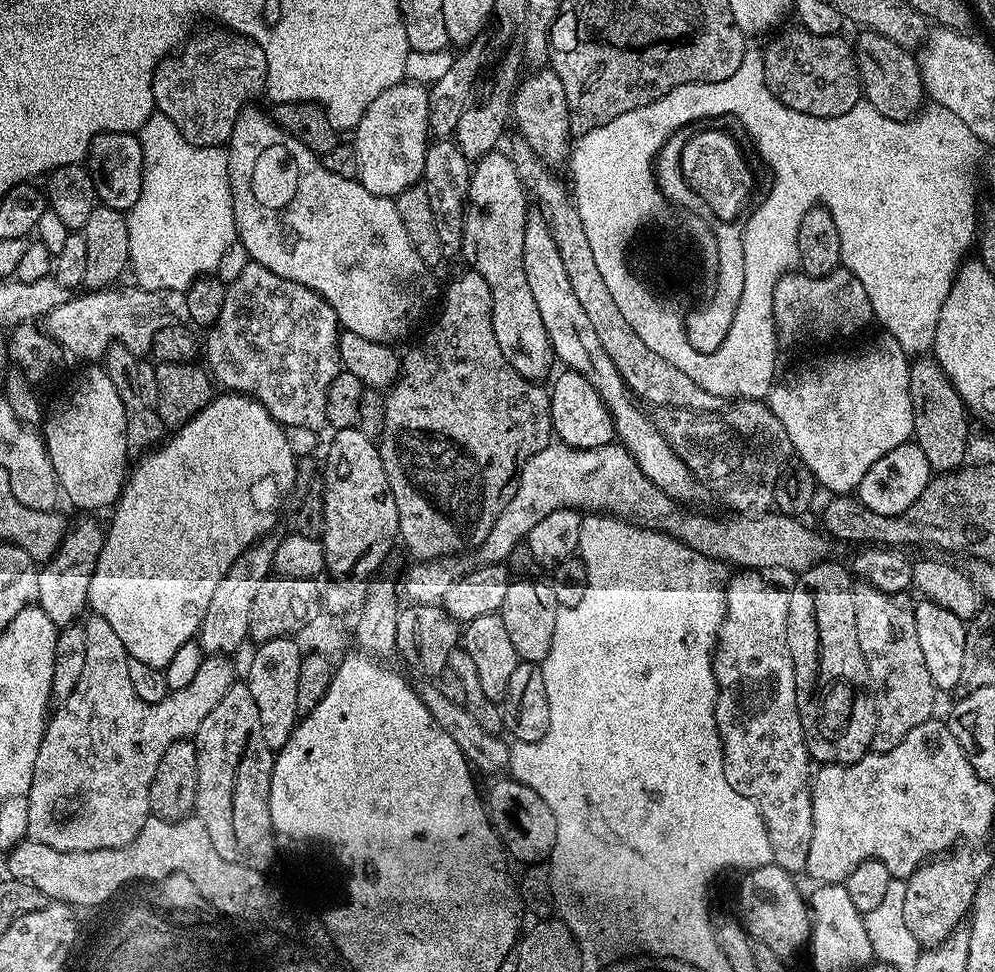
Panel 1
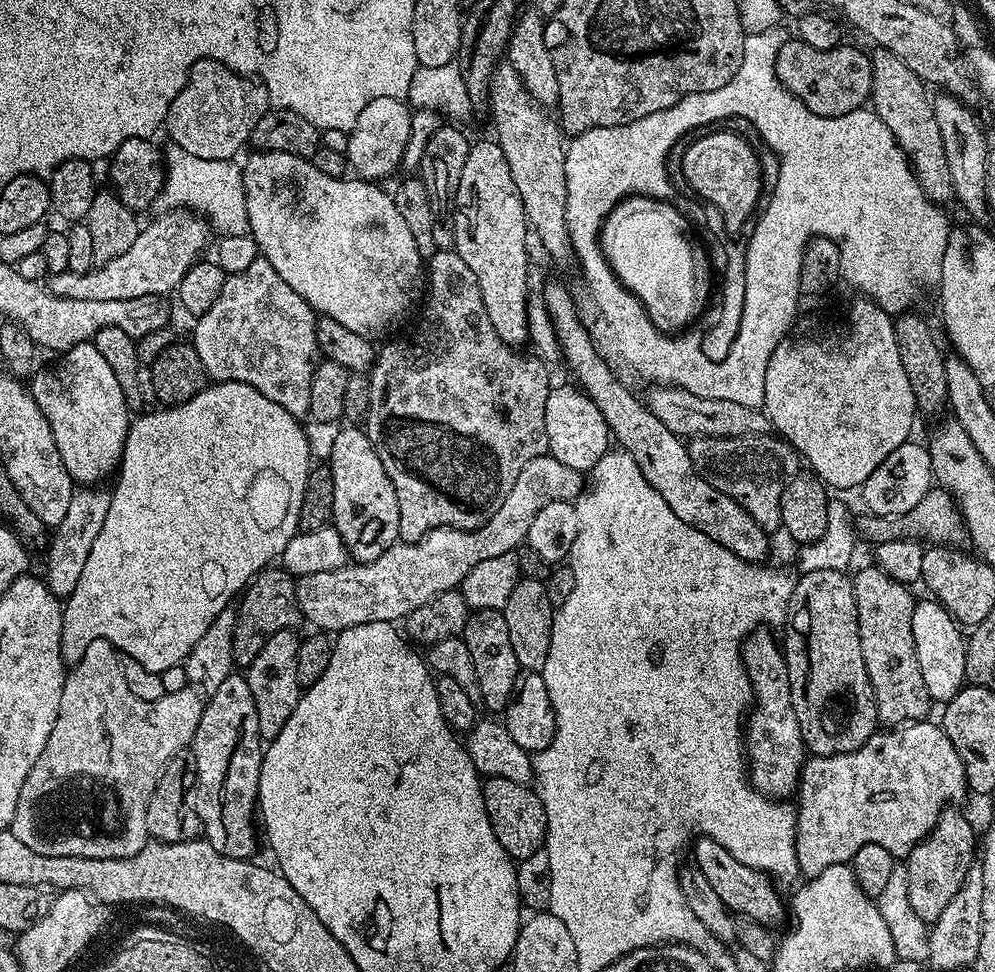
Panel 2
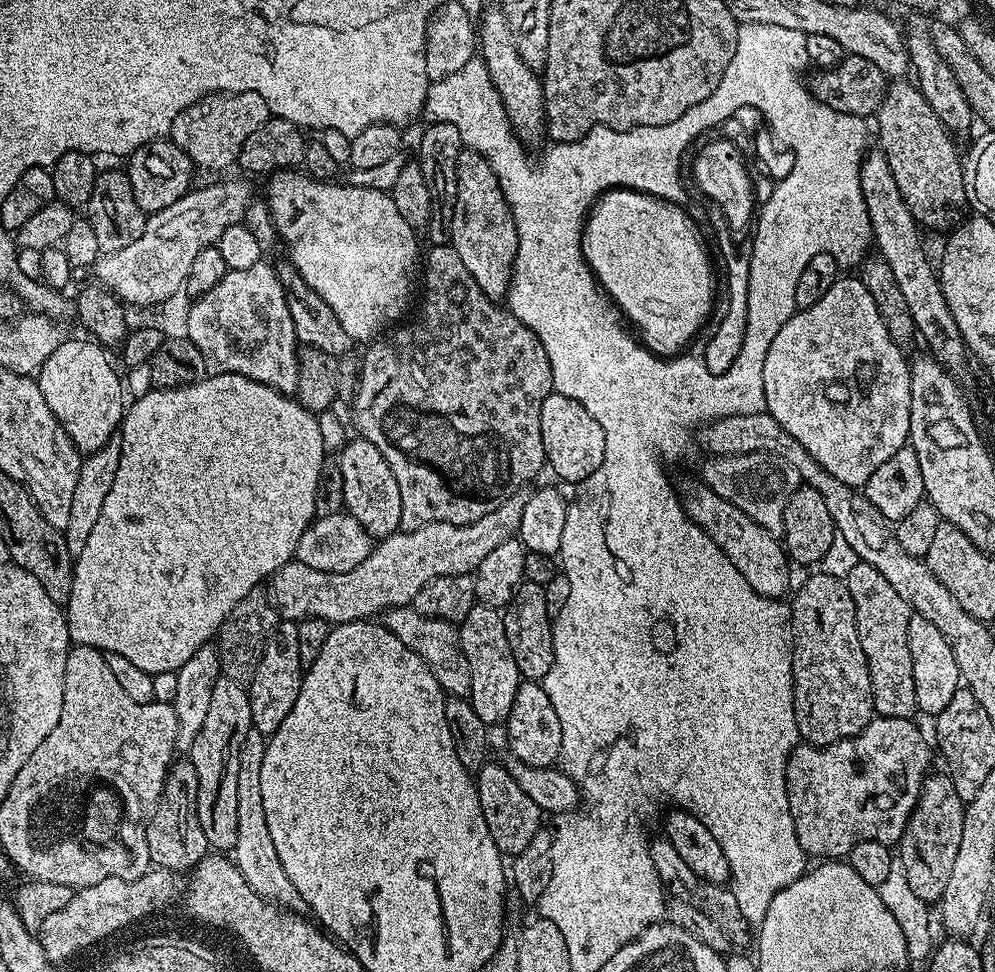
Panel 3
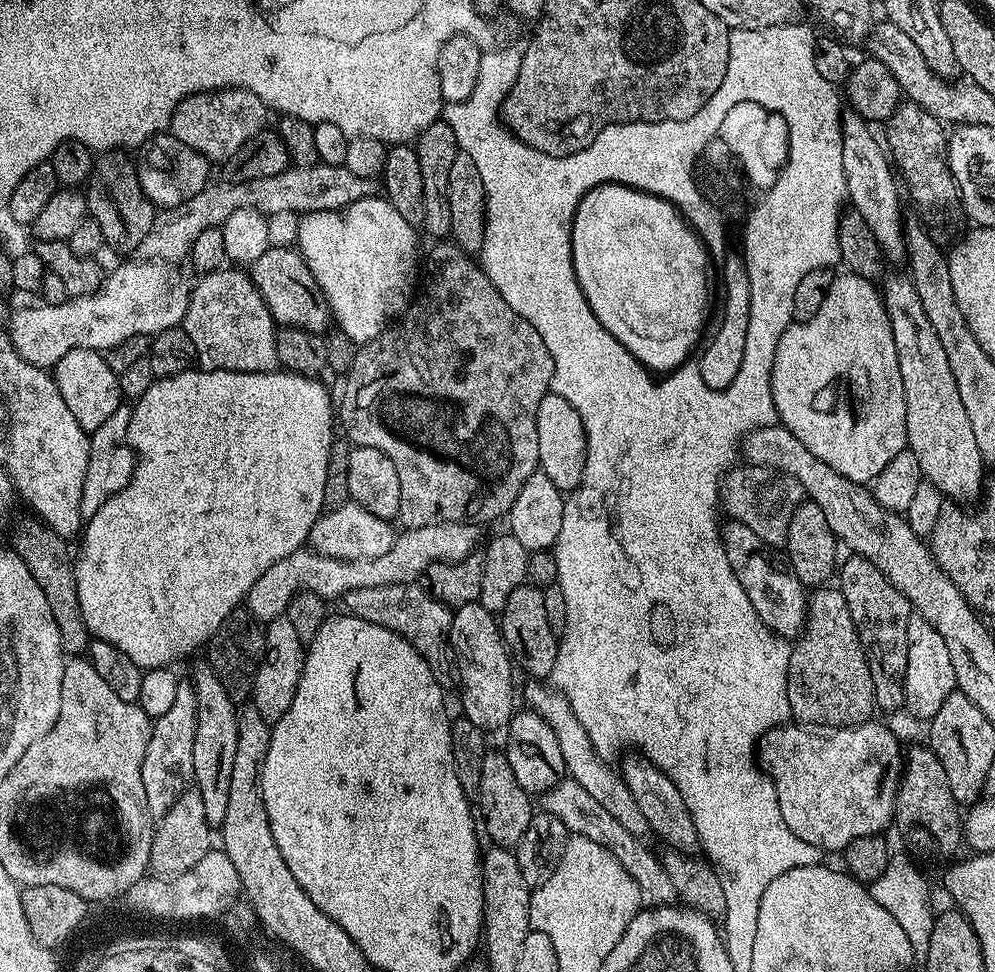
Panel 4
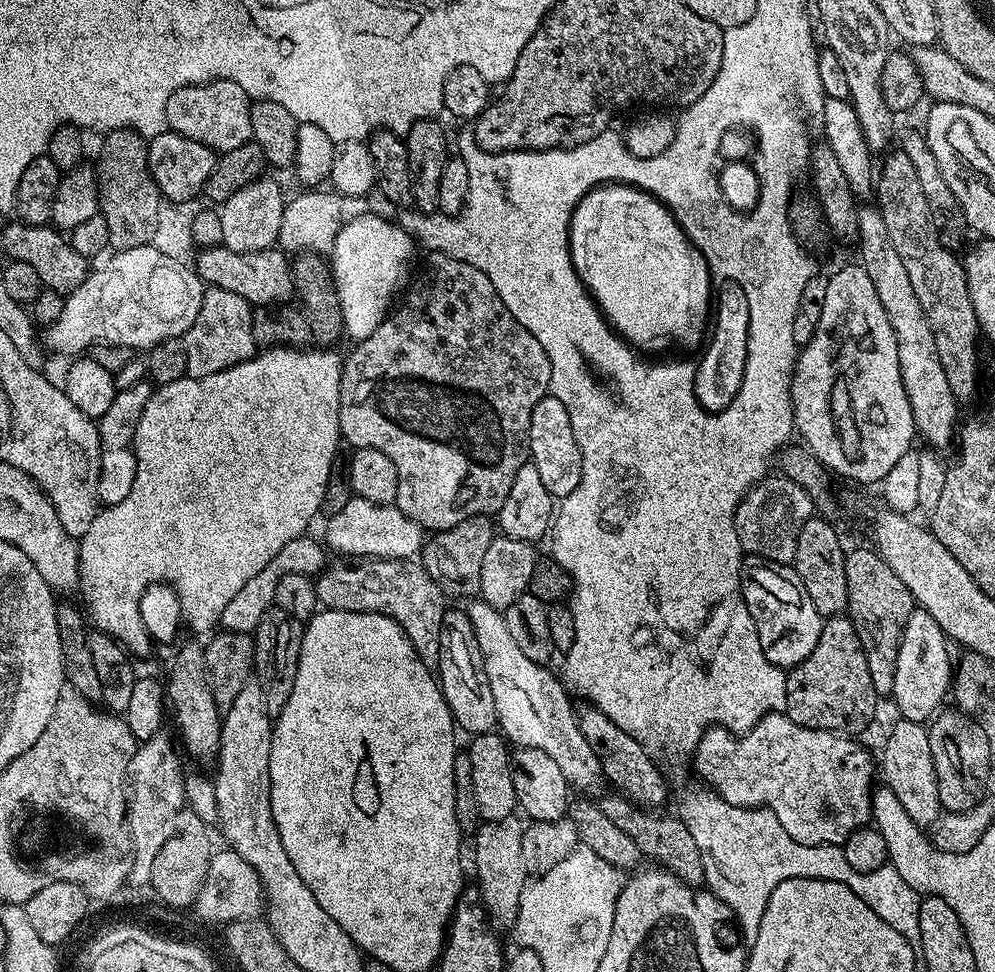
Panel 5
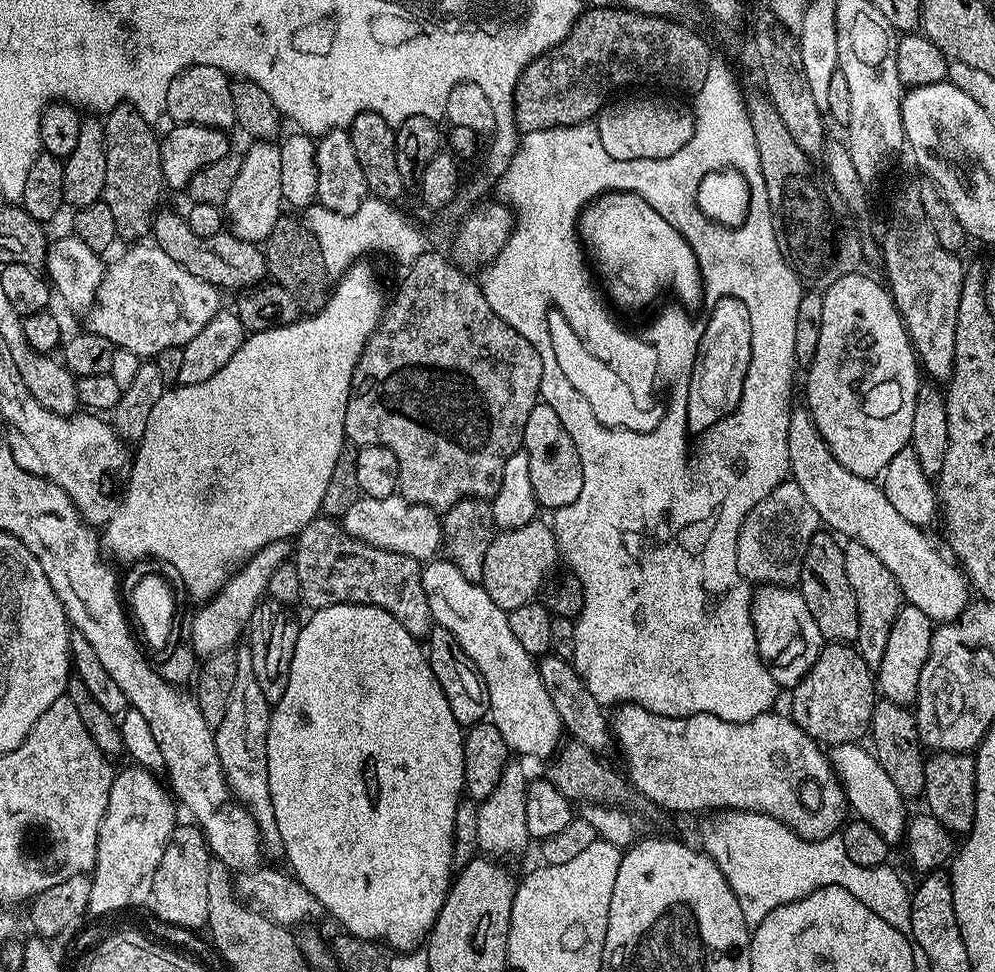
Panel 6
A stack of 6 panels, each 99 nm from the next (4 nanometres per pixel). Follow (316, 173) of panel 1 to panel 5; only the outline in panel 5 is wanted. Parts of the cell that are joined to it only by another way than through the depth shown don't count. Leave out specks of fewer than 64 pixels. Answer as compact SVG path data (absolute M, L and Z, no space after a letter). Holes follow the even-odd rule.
M372 214L354 218L342 226L334 238L330 267L338 290L338 302L342 306L344 330L349 337L353 336L353 341L370 338L370 334L388 319L413 275L412 248L412 237L400 228L399 223L392 221L391 224L386 217Z

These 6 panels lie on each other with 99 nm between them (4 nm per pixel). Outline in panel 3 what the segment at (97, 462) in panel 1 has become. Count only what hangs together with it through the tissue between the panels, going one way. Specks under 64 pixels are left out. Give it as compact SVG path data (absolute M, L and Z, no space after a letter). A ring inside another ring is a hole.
M66 338L42 362L35 382L46 398L46 406L54 410L54 418L70 434L70 442L81 454L96 452L112 436L117 435L126 411L126 388L122 376L116 373L114 365L108 361L109 353L91 338L72 340Z

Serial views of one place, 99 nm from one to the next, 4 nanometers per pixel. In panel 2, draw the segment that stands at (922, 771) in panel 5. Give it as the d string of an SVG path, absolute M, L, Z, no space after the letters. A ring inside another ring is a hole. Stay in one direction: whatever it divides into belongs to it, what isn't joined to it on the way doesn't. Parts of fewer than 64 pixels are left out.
M945 807L940 813L940 821L933 826L932 833L921 844L914 846L914 850L906 858L910 906L914 906L914 914L918 914L918 918L926 922L936 920L938 914L946 910L950 898L958 894L978 856L978 832L976 836L971 822L956 808L959 807Z

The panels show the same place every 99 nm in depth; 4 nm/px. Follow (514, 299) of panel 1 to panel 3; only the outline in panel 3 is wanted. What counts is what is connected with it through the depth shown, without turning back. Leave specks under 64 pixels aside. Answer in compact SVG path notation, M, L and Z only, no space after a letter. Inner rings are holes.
M464 148L458 154L458 186L451 245L458 258L462 258L466 270L470 270L474 282L482 286L482 294L491 300L503 301L508 295L508 284L512 281L518 236L508 203L498 186L498 178L490 162L486 162L483 154L469 148Z

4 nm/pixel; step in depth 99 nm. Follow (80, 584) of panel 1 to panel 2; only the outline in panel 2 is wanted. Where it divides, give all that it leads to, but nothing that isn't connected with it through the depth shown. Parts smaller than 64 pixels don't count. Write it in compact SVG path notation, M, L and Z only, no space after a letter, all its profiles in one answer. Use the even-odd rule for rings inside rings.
M84 486L73 491L70 506L66 510L66 518L58 522L58 526L51 533L48 552L48 576L46 583L57 598L71 596L78 586L78 578L82 578L82 570L86 570L86 558L90 558L90 550L94 541L102 530L102 522L106 522L106 510L110 510L112 501L111 491L100 486Z

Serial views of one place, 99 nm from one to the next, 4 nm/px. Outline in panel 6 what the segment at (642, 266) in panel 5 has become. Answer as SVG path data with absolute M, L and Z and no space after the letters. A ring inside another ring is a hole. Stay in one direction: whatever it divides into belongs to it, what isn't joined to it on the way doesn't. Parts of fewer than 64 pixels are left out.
M606 192L596 197L580 213L578 235L590 256L592 251L595 271L598 276L600 271L599 279L608 283L607 295L610 300L612 295L613 305L616 303L624 308L644 308L647 304L654 303L667 288L681 300L677 301L685 309L693 310L692 308L705 303L704 280L700 277L694 250L690 250L686 238L682 238L682 234L678 234L678 230L674 230L674 226L670 226L670 222L666 222L666 218L662 218L662 214L658 214L658 210L654 210L654 206L647 204L642 197L635 196L632 192Z

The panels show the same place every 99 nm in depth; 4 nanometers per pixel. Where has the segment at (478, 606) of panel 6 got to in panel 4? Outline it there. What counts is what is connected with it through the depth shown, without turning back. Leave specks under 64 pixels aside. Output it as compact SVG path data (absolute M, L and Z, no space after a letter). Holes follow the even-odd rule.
M532 682L532 685L525 690L524 696L528 699L527 707L531 711L537 712L542 718L546 718L546 722L550 722L550 726L558 738L558 746L562 746L562 758L567 775L574 782L578 782L595 801L599 801L599 804L603 805L608 813L614 814L618 821L630 830L630 834L641 838L647 837L650 829L646 817L642 815L642 809L638 807L638 802L634 802L634 796L630 794L619 771L615 767L610 768L607 765L609 763L596 753L590 742L590 736L578 722L578 718L574 718L574 712L570 710L566 698L551 687L543 688L540 684L543 683Z

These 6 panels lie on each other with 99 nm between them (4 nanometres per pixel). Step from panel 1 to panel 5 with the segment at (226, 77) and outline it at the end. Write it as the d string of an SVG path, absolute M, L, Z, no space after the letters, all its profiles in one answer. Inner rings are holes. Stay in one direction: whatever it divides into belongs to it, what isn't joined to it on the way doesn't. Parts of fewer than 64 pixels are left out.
M211 80L208 84L191 84L182 90L174 90L174 94L166 98L166 122L169 129L179 136L185 136L194 142L202 142L202 146L211 148L219 154L238 150L238 146L252 140L252 106L253 101L246 94L246 90L238 86L238 82Z

